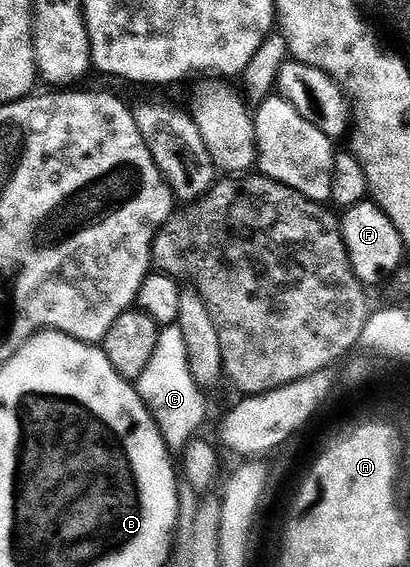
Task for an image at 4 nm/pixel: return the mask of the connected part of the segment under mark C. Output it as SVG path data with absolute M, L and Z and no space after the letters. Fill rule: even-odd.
M177 324L165 326L161 330L150 362L137 378L136 386L164 440L170 445L175 445L176 442L179 445L186 443L199 432L198 425L203 423L208 405L203 395L205 392L190 371L185 340Z

